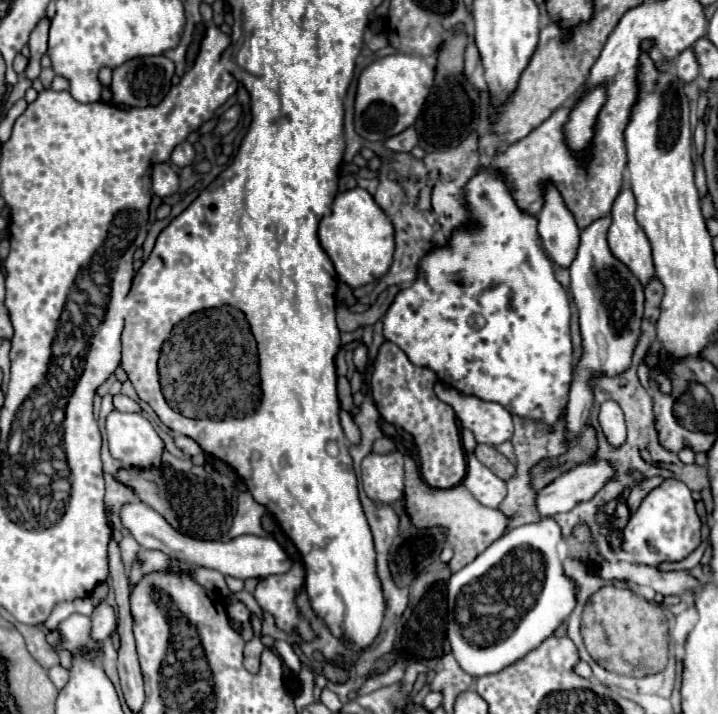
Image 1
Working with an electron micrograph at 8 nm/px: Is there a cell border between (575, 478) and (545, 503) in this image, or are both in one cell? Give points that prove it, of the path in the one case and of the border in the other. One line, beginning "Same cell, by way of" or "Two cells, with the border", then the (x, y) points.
Same cell, by way of (560, 494)

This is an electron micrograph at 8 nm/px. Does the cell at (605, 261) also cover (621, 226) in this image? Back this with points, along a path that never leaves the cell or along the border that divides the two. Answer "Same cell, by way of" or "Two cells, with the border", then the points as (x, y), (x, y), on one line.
Two cells, with the border (611, 214), (611, 225), (607, 234), (610, 251), (612, 255), (616, 256), (616, 259), (619, 259), (636, 276), (636, 279), (639, 279), (639, 282)

